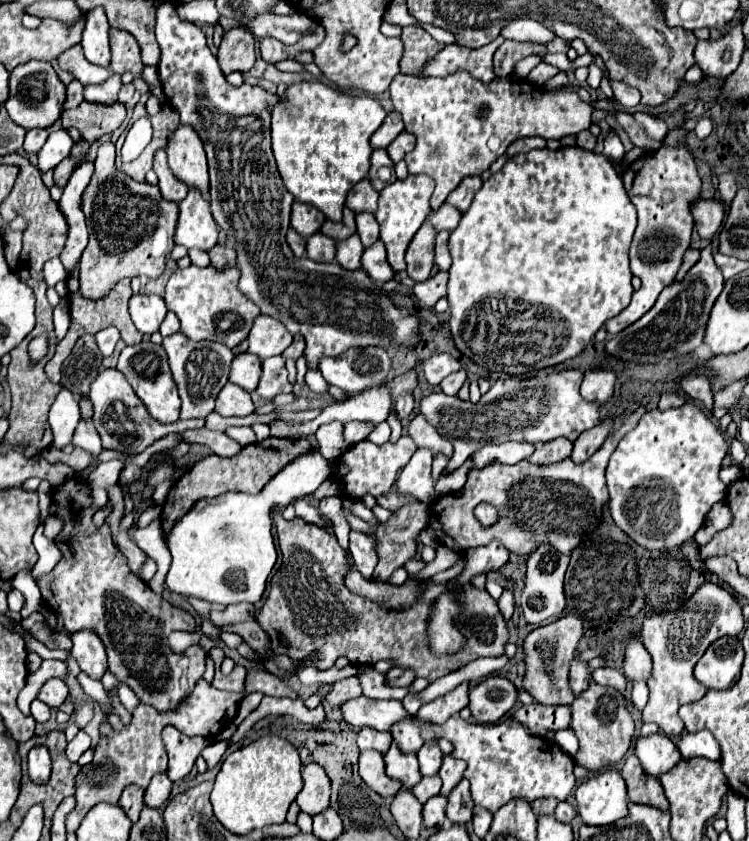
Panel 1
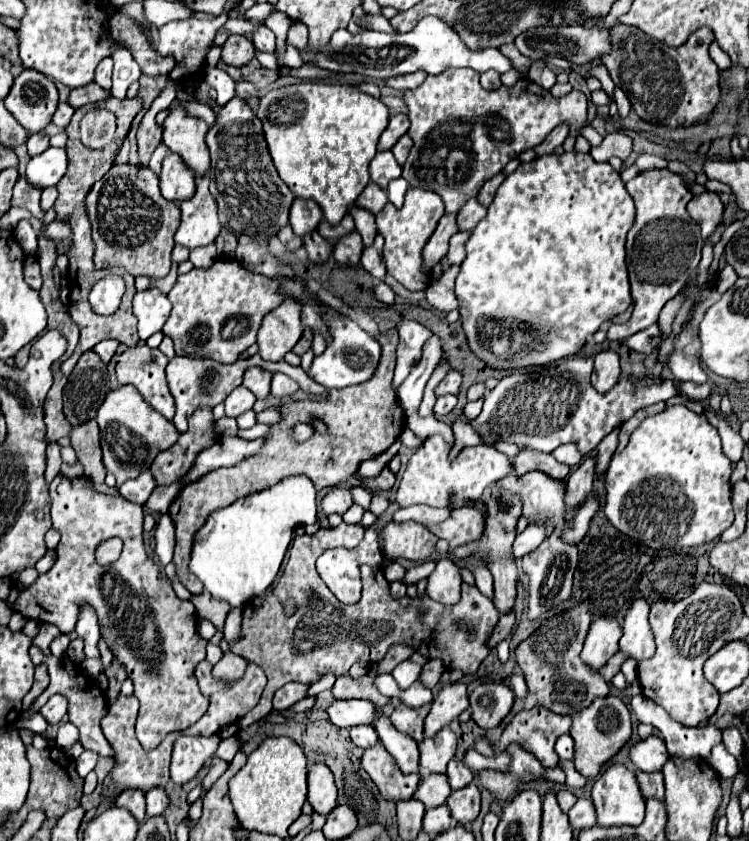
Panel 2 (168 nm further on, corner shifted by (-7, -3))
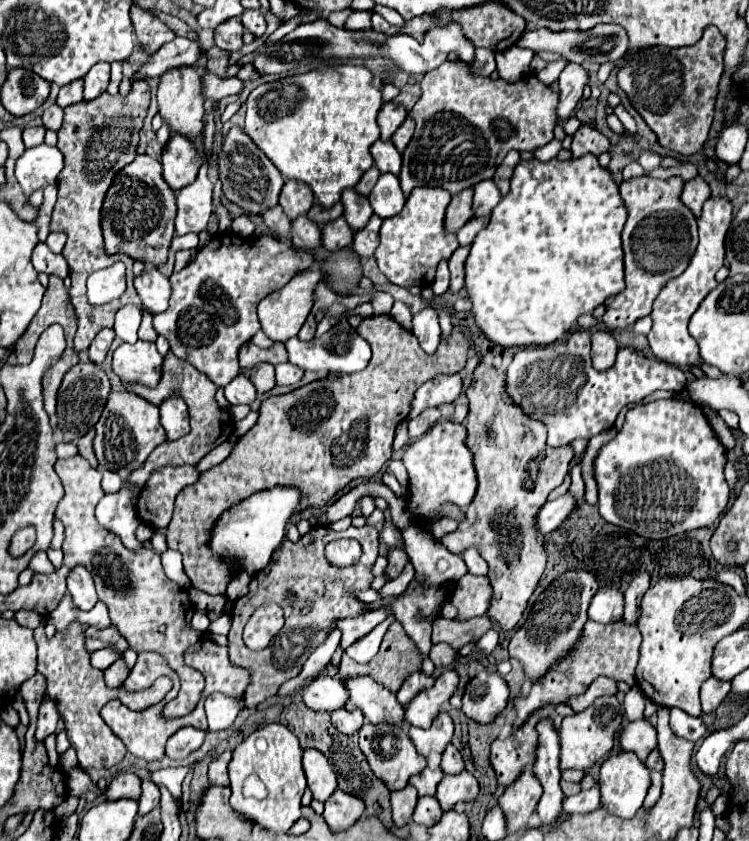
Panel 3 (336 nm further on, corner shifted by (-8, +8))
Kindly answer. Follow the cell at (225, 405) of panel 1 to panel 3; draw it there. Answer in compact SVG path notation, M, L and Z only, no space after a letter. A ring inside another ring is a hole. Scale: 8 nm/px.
M239 374L225 386L225 398L229 404L251 404L257 398L257 392L247 374Z

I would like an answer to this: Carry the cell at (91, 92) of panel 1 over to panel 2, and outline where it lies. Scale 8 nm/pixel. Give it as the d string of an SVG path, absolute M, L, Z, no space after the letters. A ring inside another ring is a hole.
M90 83L86 87L78 87L78 89L72 89L70 93L70 99L68 103L72 107L82 107L82 105L88 105L88 103L100 103L102 99L110 99L112 93L110 91L102 91L102 87L98 87L96 83Z

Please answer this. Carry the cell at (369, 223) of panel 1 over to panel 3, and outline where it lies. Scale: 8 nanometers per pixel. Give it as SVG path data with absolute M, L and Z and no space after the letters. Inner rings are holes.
M349 188L349 190L343 192L341 202L343 202L343 206L345 206L343 218L347 220L347 224L349 224L353 230L361 230L361 228L367 224L369 216L373 214L369 200L367 200L365 196L357 194L353 188Z

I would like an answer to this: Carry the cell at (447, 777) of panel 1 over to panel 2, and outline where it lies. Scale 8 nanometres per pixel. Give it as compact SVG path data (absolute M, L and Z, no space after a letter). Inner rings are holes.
M452 759L448 763L446 775L448 775L448 783L450 783L452 789L462 789L462 787L466 787L474 779L472 771L462 761L458 761L458 759Z

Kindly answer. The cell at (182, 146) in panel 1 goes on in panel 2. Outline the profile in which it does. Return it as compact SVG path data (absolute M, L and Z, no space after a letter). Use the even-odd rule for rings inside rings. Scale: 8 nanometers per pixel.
M182 105L178 107L172 107L170 109L170 115L168 119L164 121L164 135L162 135L162 143L176 155L182 157L182 161L194 171L196 177L202 177L210 171L210 151L206 147L206 131L208 131L208 123L202 121L202 119L196 119L196 117L190 117Z

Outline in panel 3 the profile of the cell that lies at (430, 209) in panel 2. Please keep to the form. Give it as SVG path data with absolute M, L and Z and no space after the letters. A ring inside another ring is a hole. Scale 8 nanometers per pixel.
M415 188L403 210L393 218L383 220L379 232L381 242L375 250L375 260L389 282L403 288L431 286L437 264L441 260L449 260L451 254L459 248L455 232L445 230L445 208L449 202L451 194L443 192L443 188Z

